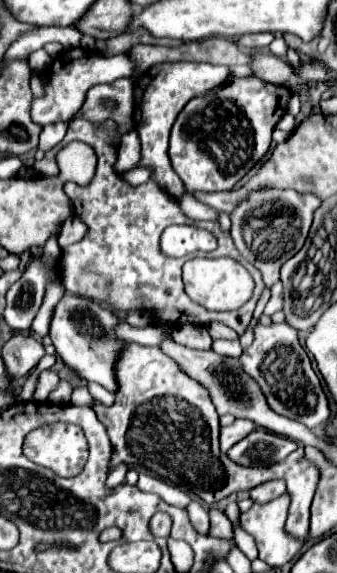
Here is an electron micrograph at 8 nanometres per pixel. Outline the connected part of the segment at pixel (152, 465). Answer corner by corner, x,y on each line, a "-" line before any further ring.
128,344
118,360
116,378
120,388
114,406
106,408
100,402
94,404
94,412
106,426
112,442
110,466
118,462
126,462
128,466
140,464
176,486
198,494
206,504
220,502
232,492
248,492
270,480
284,480
288,496
292,498
286,532
308,540
308,508
316,484
320,482
320,472
316,464
308,462
304,456
304,446
298,446
282,464
272,464
268,468
240,466
230,460
220,452
220,422
208,390
188,378
160,348

